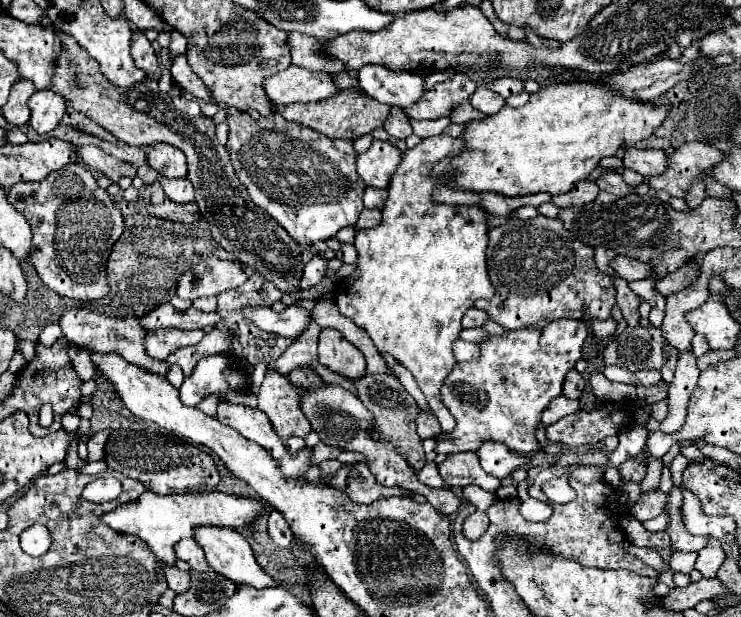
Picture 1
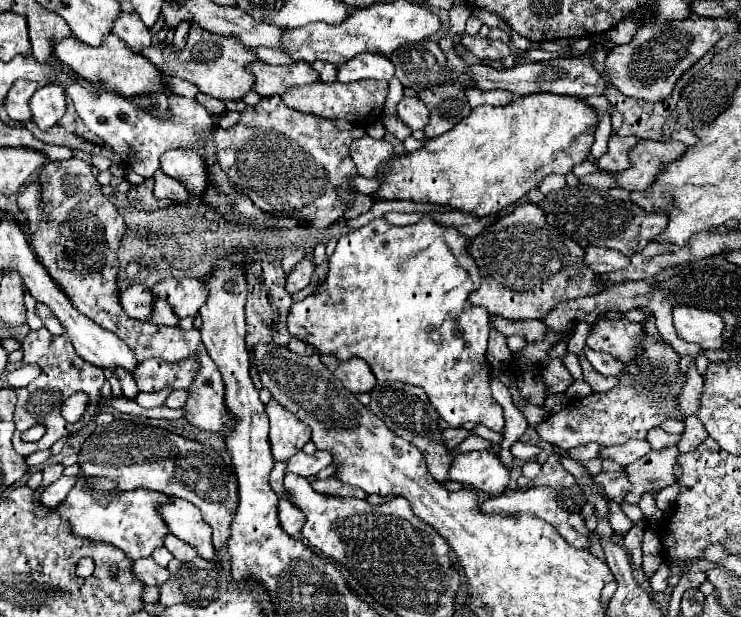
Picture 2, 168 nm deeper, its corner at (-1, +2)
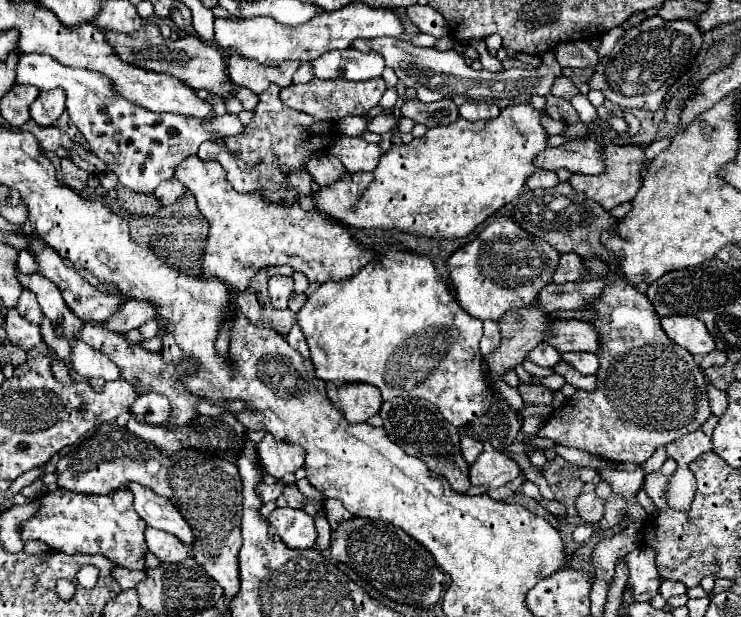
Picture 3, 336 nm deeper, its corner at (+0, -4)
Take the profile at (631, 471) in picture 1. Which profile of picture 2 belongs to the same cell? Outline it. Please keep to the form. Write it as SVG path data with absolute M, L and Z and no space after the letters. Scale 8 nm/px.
M599 472L595 476L595 484L601 486L605 490L605 496L617 504L625 498L631 488L625 472Z

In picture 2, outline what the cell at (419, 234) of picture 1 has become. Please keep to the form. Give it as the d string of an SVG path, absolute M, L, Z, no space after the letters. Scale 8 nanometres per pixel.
M421 218L413 226L393 226L387 220L373 220L367 226L339 238L337 248L335 248L331 262L329 262L329 272L327 272L325 282L317 288L315 294L311 294L305 300L295 302L291 306L287 328L289 328L291 336L313 344L319 350L319 354L335 356L341 362L347 362L349 358L355 358L355 356L363 358L369 364L371 372L375 374L377 382L381 382L381 384L383 382L403 382L403 384L411 384L411 386L421 386L425 390L425 394L429 396L431 404L435 406L435 410L441 414L441 418L445 422L449 422L453 428L459 428L465 422L475 422L475 424L483 424L495 432L501 432L505 426L503 406L491 394L491 388L489 388L491 366L485 358L487 336L489 336L489 312L485 312L485 308L481 308L481 306L469 304L469 300L467 300L469 292L473 292L481 284L479 268L477 268L475 260L469 256L467 246L469 246L467 238L463 238L455 228L439 228L431 218Z

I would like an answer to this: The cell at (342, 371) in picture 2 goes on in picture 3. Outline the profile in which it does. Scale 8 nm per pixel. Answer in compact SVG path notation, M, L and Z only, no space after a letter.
M326 382L326 390L328 398L336 402L336 408L344 412L348 422L366 422L370 416L378 414L382 404L380 390L364 382L344 382L344 384Z

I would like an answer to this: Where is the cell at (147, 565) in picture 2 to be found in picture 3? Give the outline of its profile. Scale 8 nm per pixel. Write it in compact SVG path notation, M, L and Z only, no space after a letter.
M116 568L112 576L118 580L118 584L120 584L122 590L136 588L138 582L146 580L146 572L144 570L128 570L128 568Z

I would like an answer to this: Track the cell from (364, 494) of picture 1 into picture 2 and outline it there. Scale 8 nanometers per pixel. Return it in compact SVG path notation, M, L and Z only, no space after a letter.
M329 476L327 480L313 480L311 486L313 486L315 492L321 492L325 496L355 496L355 498L367 498L365 492L361 492L359 488L351 488L351 486L343 484L335 476Z

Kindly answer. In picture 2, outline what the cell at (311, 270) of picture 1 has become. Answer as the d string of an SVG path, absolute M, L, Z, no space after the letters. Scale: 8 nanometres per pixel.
M301 260L301 262L297 262L297 264L291 268L291 272L287 274L287 278L285 278L285 290L287 290L289 294L295 294L295 292L303 290L303 288L309 284L311 274L313 274L313 264L311 264L311 260Z

